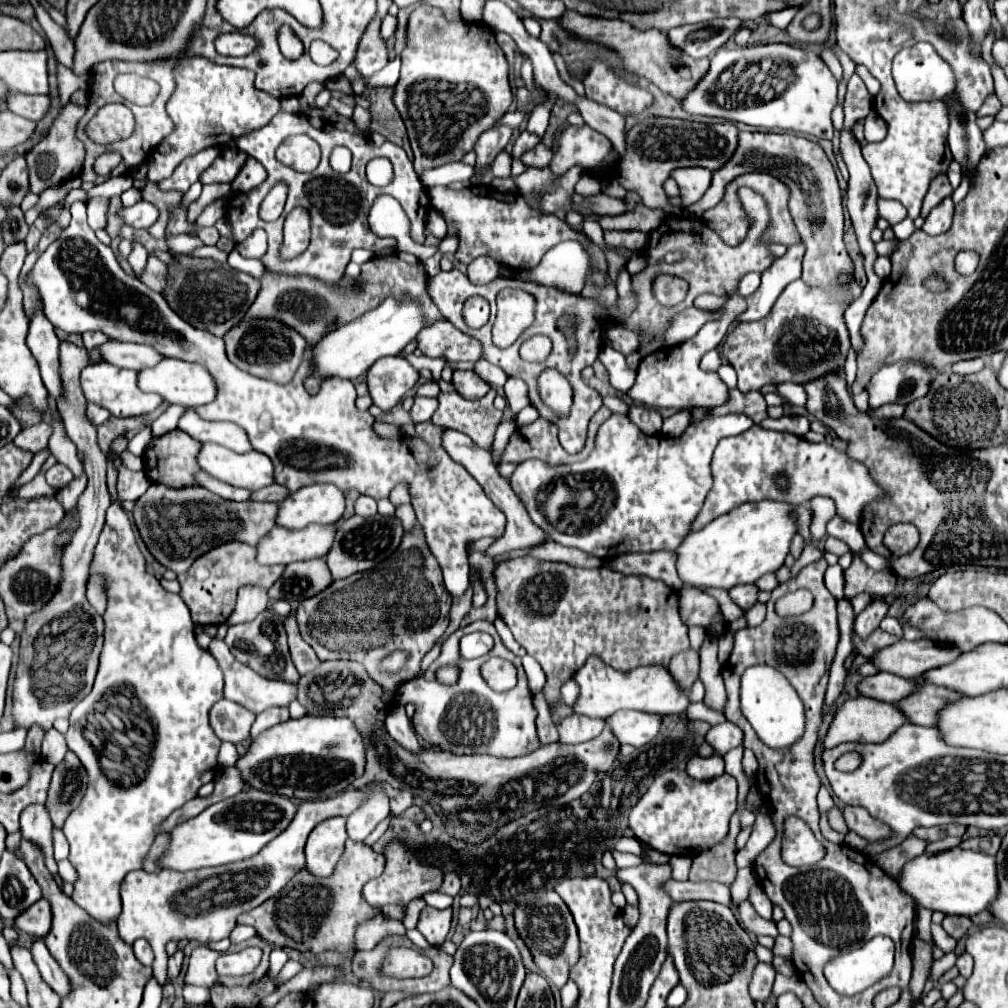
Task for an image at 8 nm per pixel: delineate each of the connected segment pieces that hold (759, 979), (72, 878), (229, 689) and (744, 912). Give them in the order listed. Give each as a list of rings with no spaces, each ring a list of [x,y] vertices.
[[[757,964],[755,970],[753,970],[753,976],[751,976],[751,984],[749,984],[751,998],[765,1002],[767,996],[771,994],[773,978],[775,978],[773,966],[769,966],[769,964]]]
[[[69,860],[59,862],[59,876],[61,876],[61,880],[63,880],[63,882],[69,882],[69,884],[77,882],[77,872],[75,872],[75,868],[71,866],[71,862],[69,862]]]
[[[213,638],[211,644],[209,644],[209,652],[215,656],[215,660],[219,662],[219,668],[225,674],[225,696],[229,700],[233,700],[233,702],[239,702],[247,710],[253,710],[255,714],[259,714],[259,712],[263,712],[267,708],[289,706],[293,700],[297,700],[297,684],[291,684],[291,682],[285,682],[285,680],[269,680],[269,678],[259,676],[249,666],[235,660],[235,656],[229,652],[225,640]]]
[[[747,902],[741,904],[739,906],[739,914],[741,914],[741,924],[743,924],[743,928],[747,932],[763,932],[763,934],[767,934],[771,938],[779,936],[777,926],[771,920],[765,920],[759,914],[755,914],[755,910],[753,910],[751,904],[747,904]]]

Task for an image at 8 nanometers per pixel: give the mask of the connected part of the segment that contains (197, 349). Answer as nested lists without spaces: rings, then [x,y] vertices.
[[[71,218],[69,228],[37,260],[37,264],[35,264],[35,268],[29,276],[29,282],[41,292],[45,316],[49,318],[49,322],[57,330],[63,330],[67,334],[83,334],[87,330],[101,330],[111,340],[149,344],[149,346],[159,348],[159,352],[163,352],[169,358],[199,362],[199,364],[207,366],[207,370],[211,370],[211,374],[215,374],[215,380],[219,382],[219,394],[217,394],[215,402],[199,406],[199,408],[195,408],[195,412],[203,420],[225,420],[225,422],[235,422],[237,426],[245,428],[253,448],[267,454],[273,460],[275,482],[285,486],[289,490],[289,494],[293,494],[295,490],[299,490],[307,484],[333,482],[341,490],[353,488],[359,494],[381,500],[381,498],[389,496],[391,488],[397,482],[407,482],[409,492],[413,496],[411,502],[413,502],[415,514],[419,516],[419,522],[423,526],[423,532],[425,532],[425,538],[427,538],[431,552],[439,560],[447,592],[453,598],[461,598],[467,592],[467,552],[465,552],[465,544],[469,540],[477,540],[477,538],[485,538],[485,536],[499,538],[503,534],[503,530],[505,530],[503,528],[503,514],[495,506],[489,506],[489,498],[485,496],[483,488],[471,478],[471,474],[467,474],[467,470],[463,466],[453,462],[443,448],[439,448],[439,434],[443,432],[443,428],[437,428],[431,422],[425,422],[425,424],[417,424],[417,434],[421,436],[421,440],[413,440],[413,438],[387,440],[387,438],[381,438],[371,428],[373,416],[369,412],[359,412],[355,408],[357,396],[355,396],[353,382],[337,378],[337,376],[333,376],[331,380],[329,378],[321,380],[319,392],[315,396],[309,396],[305,392],[303,382],[307,376],[315,374],[315,370],[317,370],[315,364],[313,364],[313,358],[311,358],[311,348],[315,344],[309,346],[301,366],[297,368],[292,381],[287,382],[287,384],[263,380],[263,378],[257,378],[253,374],[239,370],[225,356],[225,346],[223,346],[221,338],[207,334],[205,330],[193,328],[191,324],[187,324],[183,318],[179,318],[169,308],[163,294],[153,292],[151,288],[147,288],[135,276],[125,274],[123,268],[119,266],[113,250],[97,240],[95,232],[87,226],[87,222],[73,222],[73,218]]]

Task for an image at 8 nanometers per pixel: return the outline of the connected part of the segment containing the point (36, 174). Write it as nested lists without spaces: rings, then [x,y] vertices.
[[[69,102],[65,106],[65,110],[61,112],[61,116],[51,126],[49,134],[37,146],[33,146],[31,152],[25,156],[25,160],[29,164],[29,186],[31,186],[31,192],[41,194],[49,186],[55,186],[55,184],[61,184],[61,182],[67,182],[71,178],[81,176],[83,160],[85,160],[85,146],[77,138],[75,132],[77,132],[77,124],[79,124],[83,114],[85,114],[83,106],[77,106],[77,104]]]

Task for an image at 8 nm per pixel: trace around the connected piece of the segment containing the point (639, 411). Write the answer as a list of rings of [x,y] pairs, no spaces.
[[[631,406],[629,418],[643,430],[645,434],[659,434],[661,432],[661,416],[657,410],[645,408],[645,406]]]

